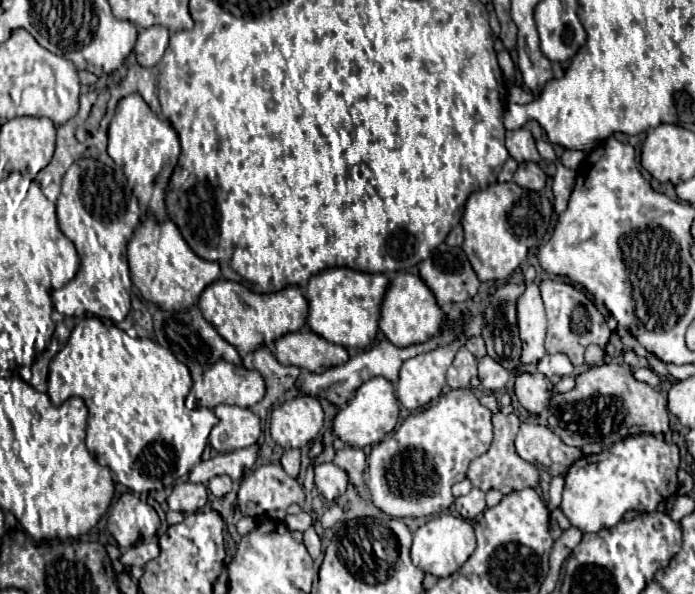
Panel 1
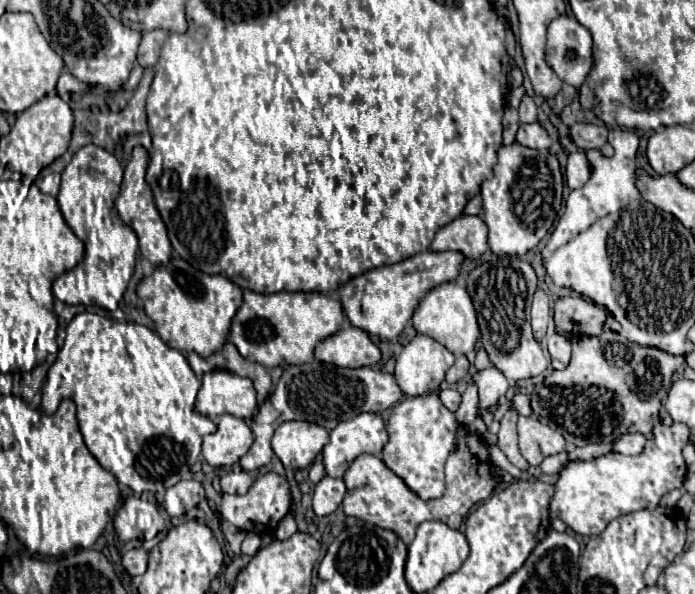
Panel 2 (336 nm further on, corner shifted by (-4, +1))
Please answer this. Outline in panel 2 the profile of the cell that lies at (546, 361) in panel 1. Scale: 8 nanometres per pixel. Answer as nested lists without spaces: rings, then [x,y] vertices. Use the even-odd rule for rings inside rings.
[[[552,334],[548,338],[548,352],[550,352],[552,358],[560,360],[562,364],[568,364],[570,362],[570,352],[572,352],[570,340],[564,338],[564,336],[560,336],[560,334]]]

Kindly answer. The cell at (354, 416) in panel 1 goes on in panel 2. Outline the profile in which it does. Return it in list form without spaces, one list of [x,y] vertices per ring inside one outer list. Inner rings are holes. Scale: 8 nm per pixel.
[[[362,412],[354,420],[340,422],[324,446],[324,466],[326,474],[342,478],[352,460],[364,452],[380,456],[384,444],[388,442],[388,430],[380,414]]]

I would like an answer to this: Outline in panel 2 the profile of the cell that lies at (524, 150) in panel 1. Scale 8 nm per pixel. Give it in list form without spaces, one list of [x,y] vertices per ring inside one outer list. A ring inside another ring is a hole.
[[[524,96],[520,102],[520,122],[528,124],[528,122],[536,122],[536,118],[538,118],[538,108],[534,100],[530,96]]]

